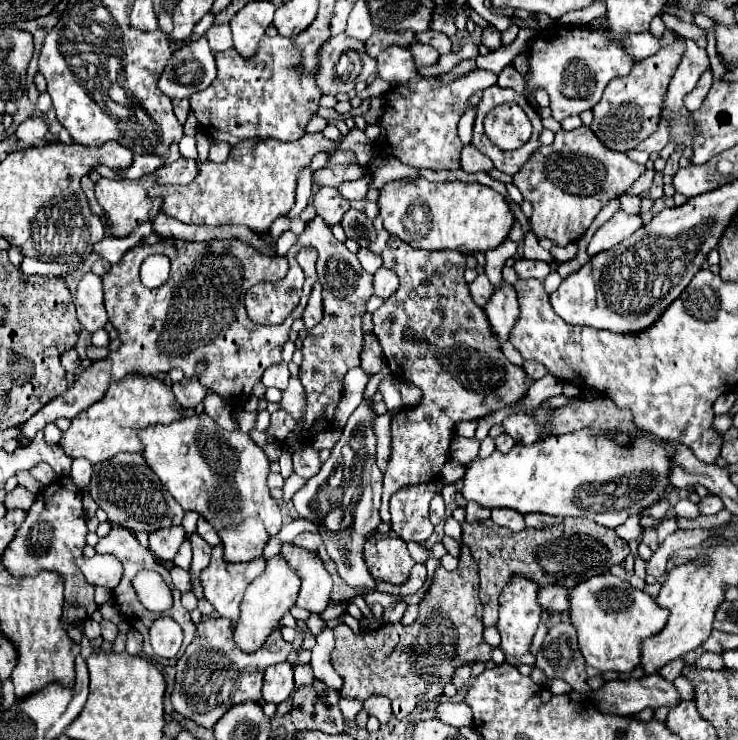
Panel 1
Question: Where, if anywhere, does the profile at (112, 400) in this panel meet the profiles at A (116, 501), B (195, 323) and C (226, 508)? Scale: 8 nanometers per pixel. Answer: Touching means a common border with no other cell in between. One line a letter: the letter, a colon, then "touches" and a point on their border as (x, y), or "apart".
A: touches (116, 454)
B: touches (108, 388)
C: touches (151, 425)

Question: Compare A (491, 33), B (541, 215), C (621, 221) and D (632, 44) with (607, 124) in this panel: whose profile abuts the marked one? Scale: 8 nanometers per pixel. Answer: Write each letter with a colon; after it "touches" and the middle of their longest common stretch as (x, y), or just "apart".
A: apart
B: touches (603, 143)
C: apart
D: touches (647, 56)

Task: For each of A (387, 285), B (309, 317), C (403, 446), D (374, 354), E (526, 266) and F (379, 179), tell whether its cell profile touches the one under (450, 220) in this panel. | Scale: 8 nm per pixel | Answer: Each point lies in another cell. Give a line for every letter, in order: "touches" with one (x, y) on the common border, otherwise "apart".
A: apart
B: apart
C: touches (427, 249)
D: apart
E: apart
F: touches (399, 179)

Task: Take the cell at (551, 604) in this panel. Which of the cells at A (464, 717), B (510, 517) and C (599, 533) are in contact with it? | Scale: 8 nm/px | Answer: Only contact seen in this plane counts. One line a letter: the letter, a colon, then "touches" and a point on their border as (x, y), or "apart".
A: apart
B: apart
C: touches (555, 585)

